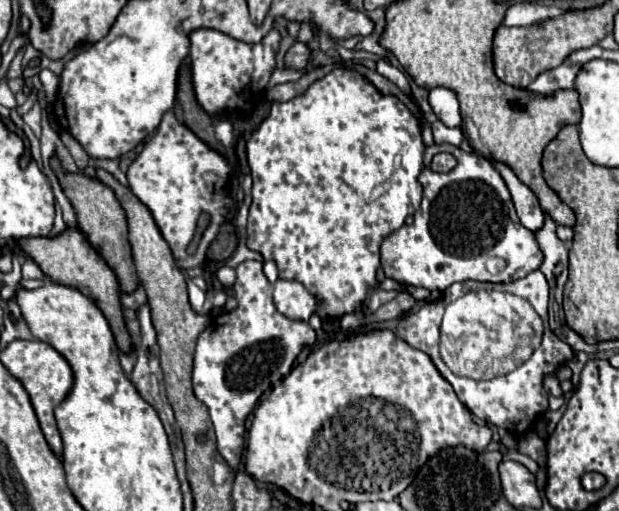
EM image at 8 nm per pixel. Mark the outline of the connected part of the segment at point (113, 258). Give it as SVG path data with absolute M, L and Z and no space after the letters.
M51 159L51 169L57 175L63 193L67 195L67 199L71 201L75 213L77 213L77 227L79 231L87 237L87 241L91 243L91 247L95 251L99 251L99 255L105 259L105 263L113 269L113 273L119 279L121 291L123 293L133 293L139 285L137 273L135 273L135 265L133 265L133 257L131 257L131 245L127 241L127 219L125 219L125 211L119 205L115 193L99 183L97 179L91 179L87 175L81 173L65 173L59 165L57 159Z

